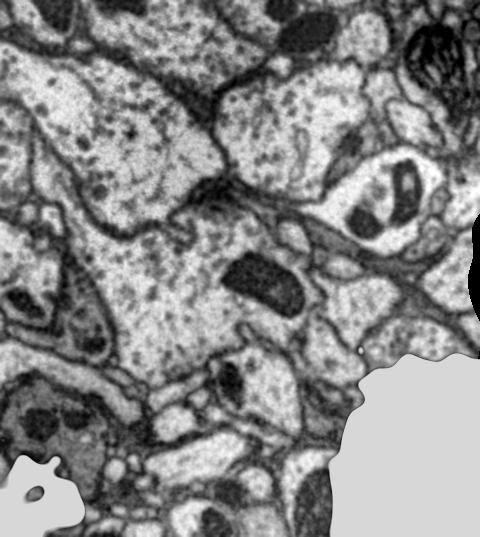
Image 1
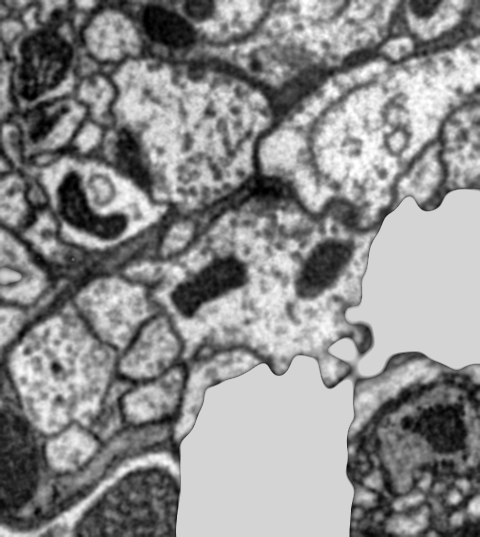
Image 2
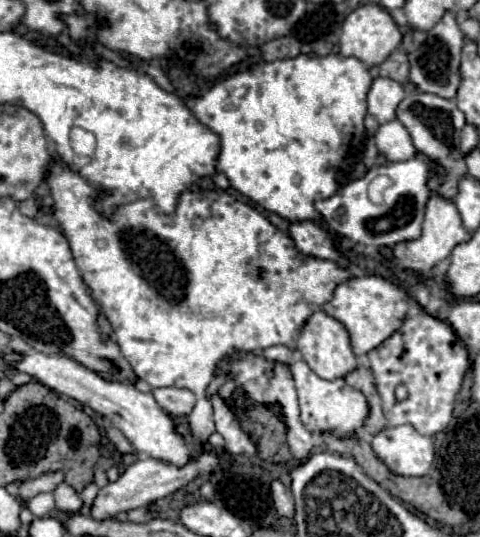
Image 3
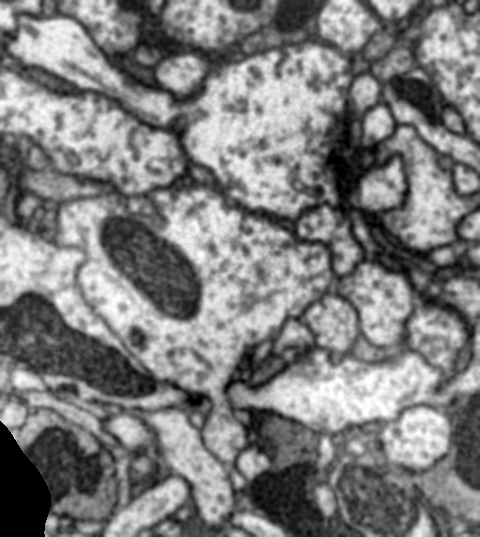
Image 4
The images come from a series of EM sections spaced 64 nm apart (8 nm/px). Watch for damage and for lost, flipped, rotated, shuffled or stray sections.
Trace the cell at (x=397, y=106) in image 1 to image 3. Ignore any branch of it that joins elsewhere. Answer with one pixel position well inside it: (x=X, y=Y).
(x=434, y=124)

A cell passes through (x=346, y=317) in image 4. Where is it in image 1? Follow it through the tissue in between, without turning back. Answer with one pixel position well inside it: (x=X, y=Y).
(x=338, y=366)

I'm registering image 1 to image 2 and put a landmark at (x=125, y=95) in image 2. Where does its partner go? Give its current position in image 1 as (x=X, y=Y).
(x=354, y=95)

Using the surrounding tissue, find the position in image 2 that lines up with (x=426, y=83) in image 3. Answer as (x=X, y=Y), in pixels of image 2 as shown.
(x=53, y=83)

